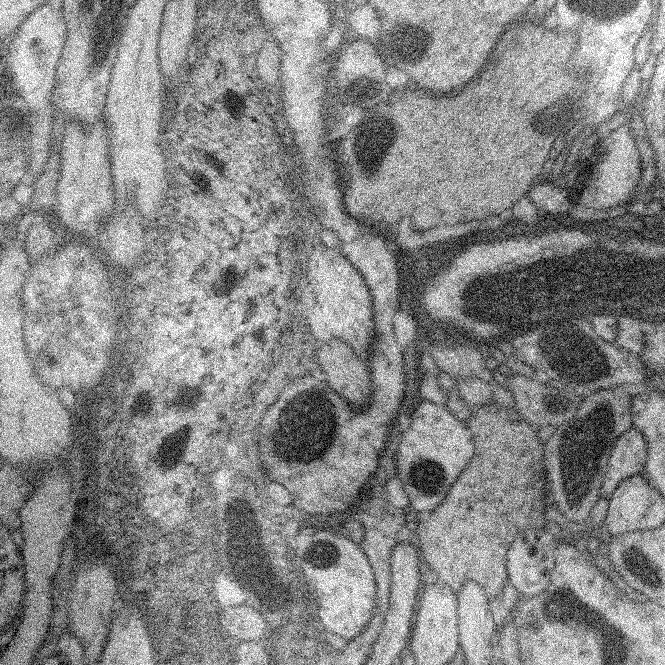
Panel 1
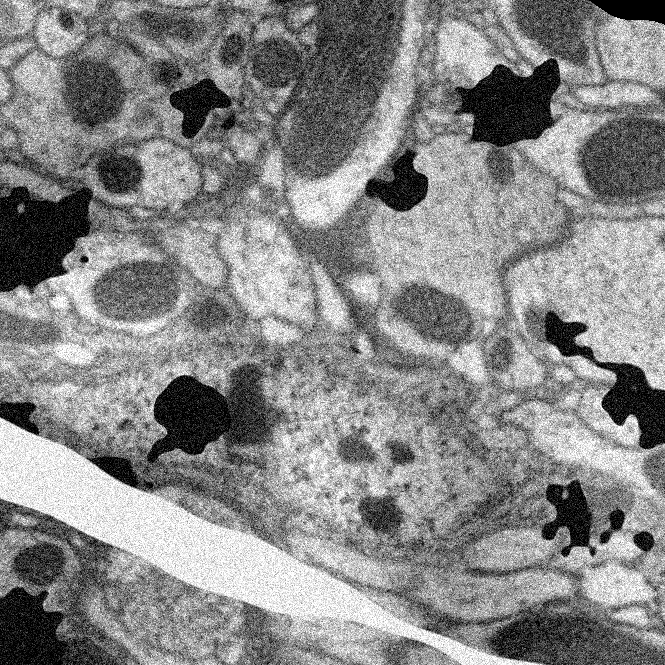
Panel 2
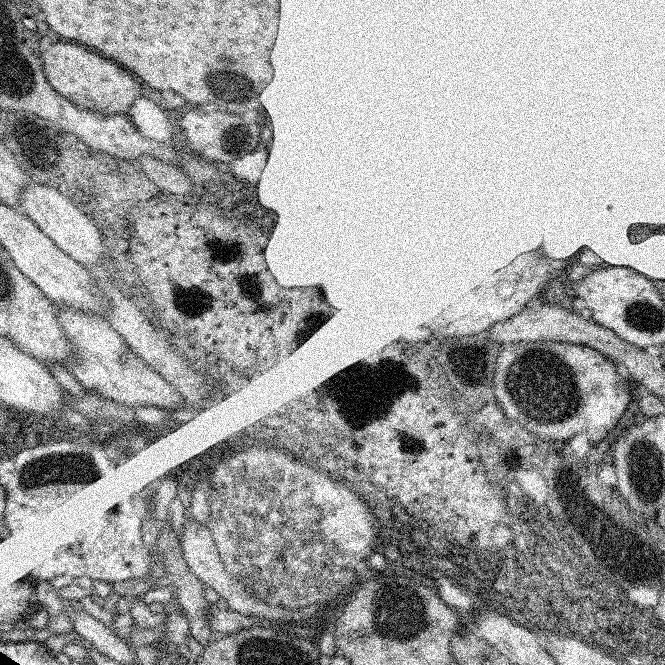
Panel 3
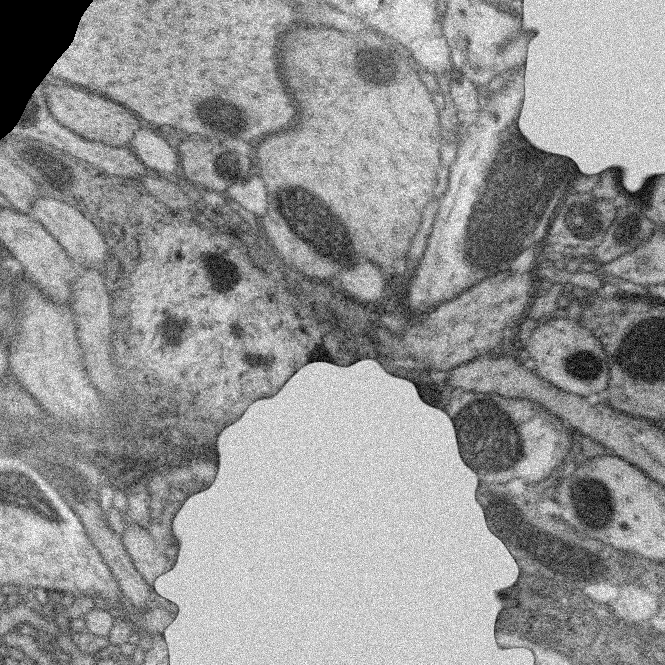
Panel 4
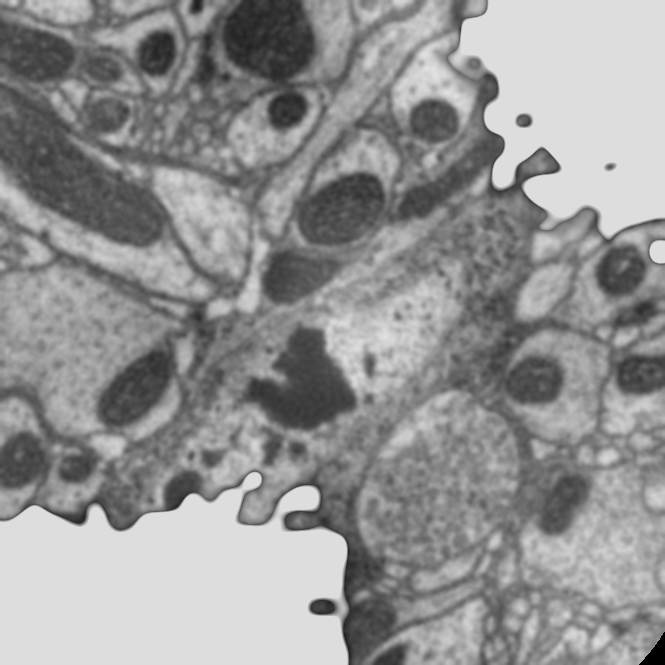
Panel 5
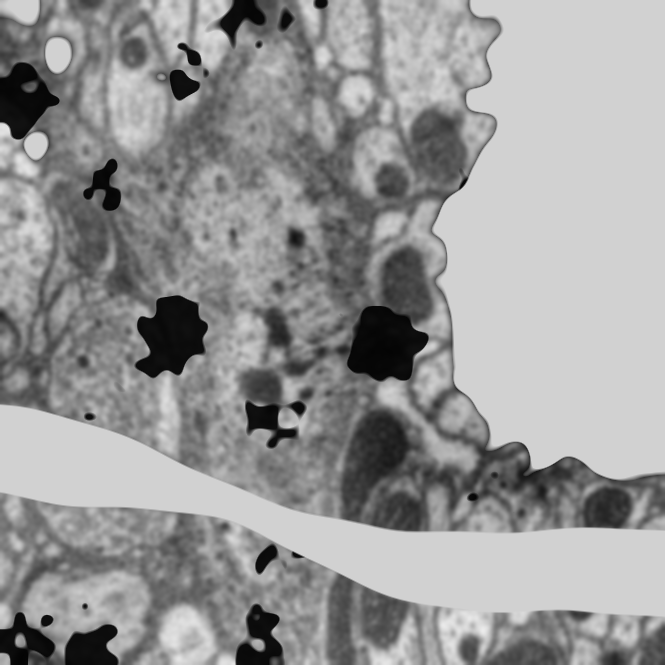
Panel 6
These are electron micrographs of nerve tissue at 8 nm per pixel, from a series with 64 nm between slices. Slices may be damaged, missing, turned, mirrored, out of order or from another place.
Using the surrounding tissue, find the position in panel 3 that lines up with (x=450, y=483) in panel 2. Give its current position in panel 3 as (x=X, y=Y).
(x=170, y=237)

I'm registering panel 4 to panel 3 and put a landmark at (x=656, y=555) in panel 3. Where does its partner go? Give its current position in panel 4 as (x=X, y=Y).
(x=608, y=563)

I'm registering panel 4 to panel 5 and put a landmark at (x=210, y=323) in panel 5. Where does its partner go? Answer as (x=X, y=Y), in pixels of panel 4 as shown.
(x=385, y=318)

